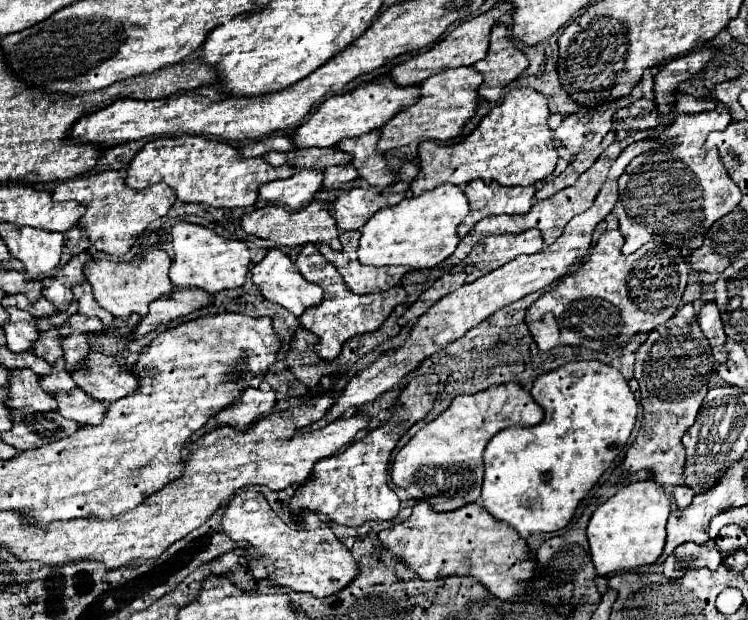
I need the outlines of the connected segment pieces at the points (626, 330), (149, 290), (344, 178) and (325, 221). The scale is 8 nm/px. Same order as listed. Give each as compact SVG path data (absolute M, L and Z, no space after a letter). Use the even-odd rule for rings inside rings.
M605 231L593 253L585 263L573 269L569 275L561 277L555 287L545 291L525 313L525 325L531 331L533 341L541 351L549 351L559 345L583 345L587 349L599 351L613 343L629 341L633 335L651 333L657 325L669 321L677 309L681 307L681 297L687 287L689 265L681 257L681 253L659 239L645 243L633 255L621 255L623 235L619 231Z
M151 249L145 257L135 257L125 263L115 263L107 259L89 261L89 265L85 265L85 277L93 287L97 303L113 313L117 319L127 319L131 313L143 317L147 315L147 307L151 301L167 295L173 289L173 283L169 281L169 265L171 259L165 251Z
M351 163L349 165L335 165L335 167L325 169L323 187L341 187L357 177L359 177L359 173L357 173L357 169L353 169Z
M313 201L307 207L293 209L293 211L289 211L285 207L279 207L279 205L263 207L263 209L253 211L251 215L245 215L241 219L241 227L243 227L245 233L249 233L253 237L271 239L271 241L275 241L279 245L285 245L285 247L297 247L297 245L307 245L307 243L327 243L335 251L341 249L333 215L329 213L327 203L319 203L319 201Z

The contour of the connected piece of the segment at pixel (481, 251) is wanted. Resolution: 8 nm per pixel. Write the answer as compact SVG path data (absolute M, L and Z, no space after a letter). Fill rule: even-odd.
M527 229L519 235L491 235L485 237L481 243L477 243L473 251L467 255L467 259L455 265L453 271L461 271L467 265L471 265L485 275L509 263L517 255L523 253L531 255L531 253L539 253L541 249L543 249L543 237L539 229Z

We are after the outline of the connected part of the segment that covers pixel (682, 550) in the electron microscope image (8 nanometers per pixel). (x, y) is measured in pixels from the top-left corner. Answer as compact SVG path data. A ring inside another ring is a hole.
M683 543L679 545L667 559L665 559L665 575L667 577L683 577L689 569L717 569L721 565L721 553L697 543Z

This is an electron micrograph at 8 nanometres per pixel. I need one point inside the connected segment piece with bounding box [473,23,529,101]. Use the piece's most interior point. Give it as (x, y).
(504, 63)

